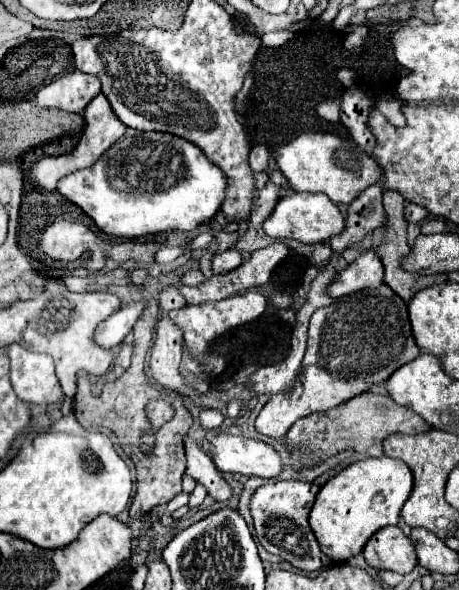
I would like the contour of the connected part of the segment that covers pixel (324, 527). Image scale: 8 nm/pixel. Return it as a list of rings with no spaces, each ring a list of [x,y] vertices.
[[[389,457],[361,459],[339,475],[329,479],[317,493],[315,505],[309,515],[309,525],[319,541],[321,551],[333,561],[347,561],[359,555],[365,543],[387,525],[397,525],[399,511],[409,499],[413,487],[411,469]]]

